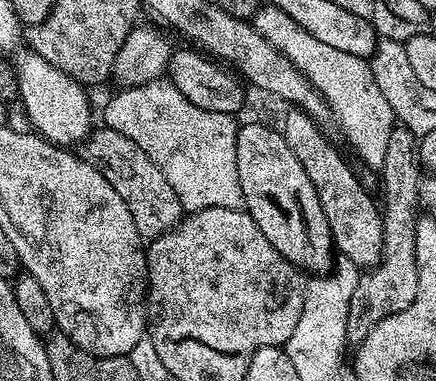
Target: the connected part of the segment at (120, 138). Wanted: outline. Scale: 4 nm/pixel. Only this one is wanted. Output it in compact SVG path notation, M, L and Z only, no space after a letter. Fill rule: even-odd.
M99 127L86 138L86 145L86 156L99 170L99 174L111 184L117 195L121 195L121 199L125 199L125 207L129 207L140 237L160 237L184 216L185 210L179 202L179 196L175 194L173 187L169 187L157 163L153 163L153 159L149 159L149 155L145 155L141 147L137 147L132 137L121 135L113 129Z

